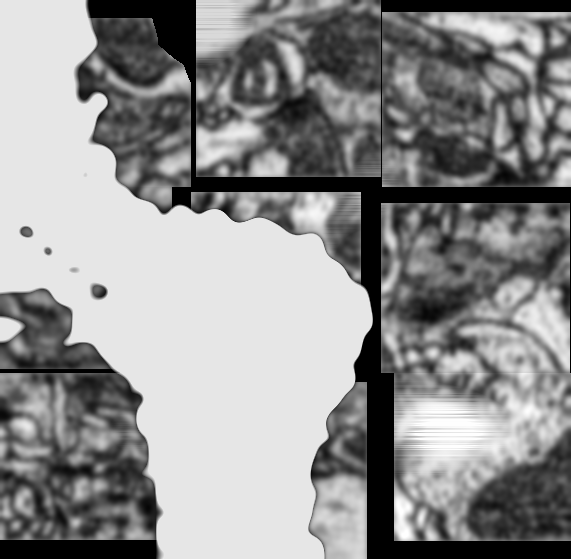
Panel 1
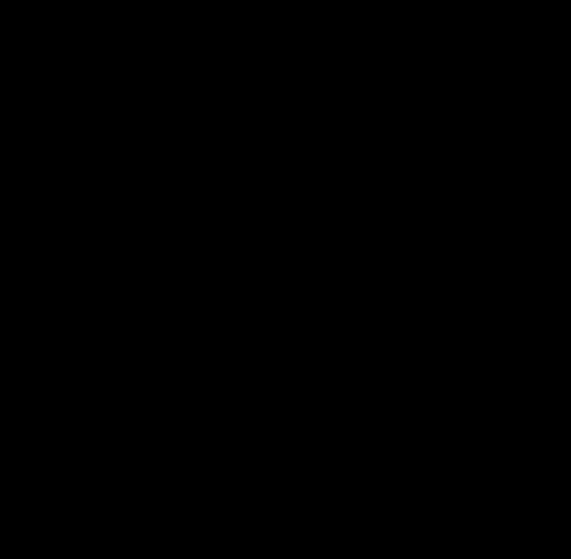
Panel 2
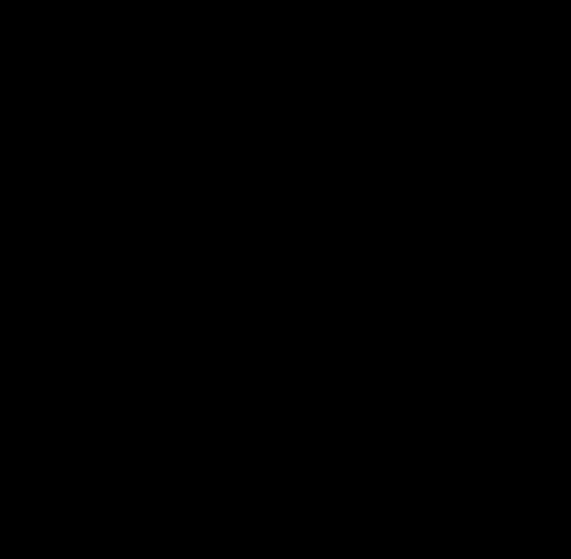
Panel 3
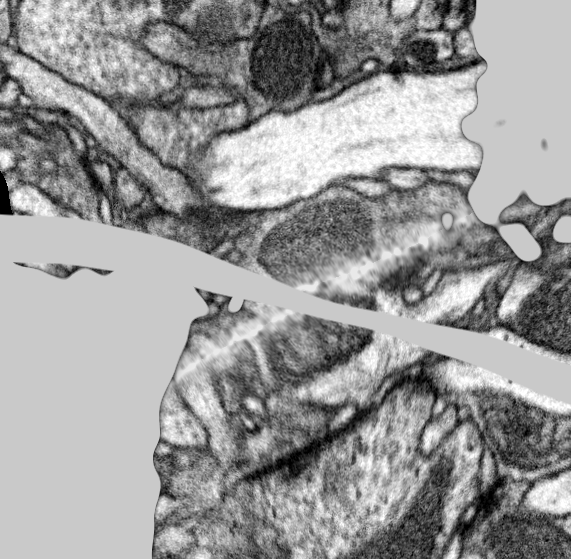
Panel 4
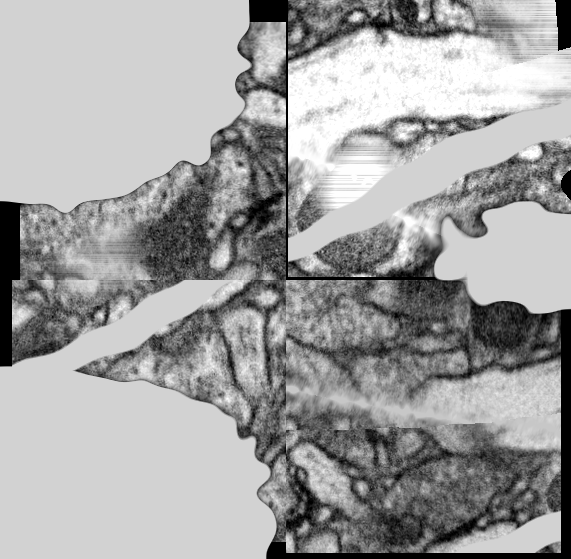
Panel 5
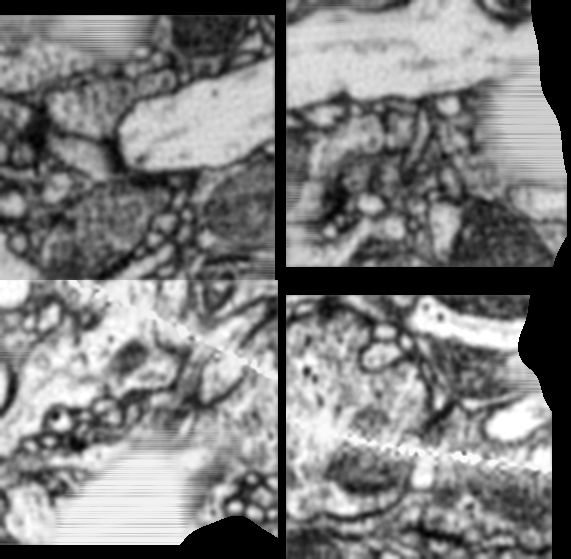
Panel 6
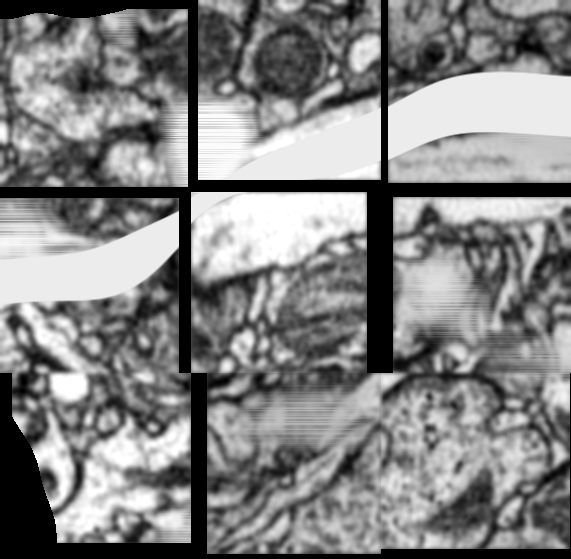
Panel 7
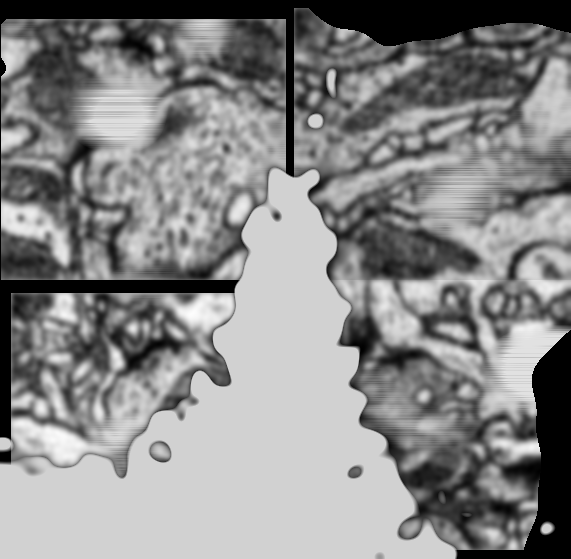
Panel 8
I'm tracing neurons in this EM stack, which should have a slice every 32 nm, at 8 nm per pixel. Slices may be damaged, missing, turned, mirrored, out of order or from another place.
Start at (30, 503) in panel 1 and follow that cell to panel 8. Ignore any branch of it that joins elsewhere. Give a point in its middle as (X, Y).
(493, 303)

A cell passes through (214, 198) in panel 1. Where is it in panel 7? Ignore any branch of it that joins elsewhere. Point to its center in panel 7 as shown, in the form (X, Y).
(455, 4)

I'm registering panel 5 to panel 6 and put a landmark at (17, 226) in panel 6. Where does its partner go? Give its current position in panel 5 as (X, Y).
(363, 472)

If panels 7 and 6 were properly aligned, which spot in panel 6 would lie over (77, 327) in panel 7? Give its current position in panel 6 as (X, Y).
(7, 229)

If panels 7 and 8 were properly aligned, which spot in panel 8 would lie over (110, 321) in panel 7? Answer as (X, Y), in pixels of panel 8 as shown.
(447, 412)

